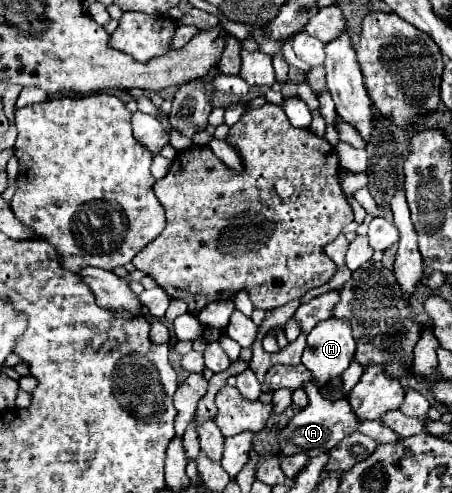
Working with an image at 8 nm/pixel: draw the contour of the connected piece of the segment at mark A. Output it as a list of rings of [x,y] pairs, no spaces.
[[[308,382],[304,386],[304,392],[310,398],[306,410],[298,412],[278,436],[278,446],[286,454],[306,454],[306,456],[314,458],[314,456],[320,456],[320,454],[326,454],[328,450],[332,450],[336,444],[340,444],[352,432],[362,432],[362,434],[370,436],[372,440],[376,440],[378,444],[398,444],[402,440],[402,436],[396,434],[392,428],[388,428],[382,420],[362,420],[362,418],[358,418],[346,398],[334,400],[334,402],[326,400],[326,398],[320,396],[318,388],[312,382]]]

